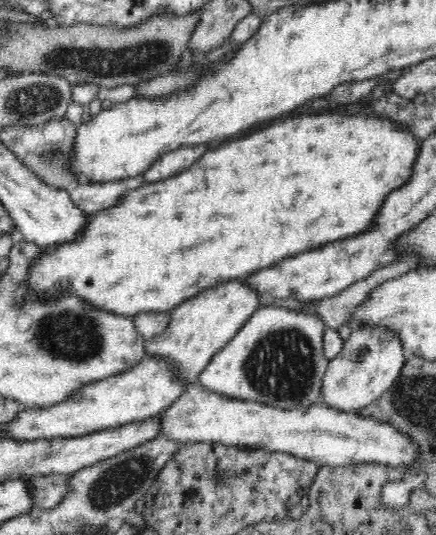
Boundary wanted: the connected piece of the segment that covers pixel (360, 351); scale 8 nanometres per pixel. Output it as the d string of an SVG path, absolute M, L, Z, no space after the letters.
M373 326L353 329L344 341L343 349L327 362L318 402L347 412L357 412L361 408L368 410L398 379L405 360L400 339L395 334Z

